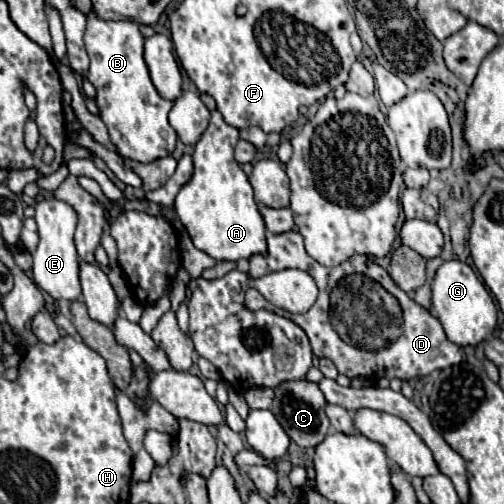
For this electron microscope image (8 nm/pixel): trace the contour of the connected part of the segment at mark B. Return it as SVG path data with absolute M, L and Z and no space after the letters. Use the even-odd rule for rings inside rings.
M88 13L84 43L90 55L86 79L98 91L96 105L100 109L100 119L106 123L118 153L140 163L152 163L172 155L176 131L168 123L168 111L174 103L162 99L152 85L144 63L144 37L140 35L138 25L132 21L102 21L94 13Z

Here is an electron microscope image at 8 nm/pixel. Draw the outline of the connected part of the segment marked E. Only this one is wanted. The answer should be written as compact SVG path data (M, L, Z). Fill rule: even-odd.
M42 199L36 203L36 215L40 243L34 253L34 267L32 267L32 279L34 283L50 293L56 301L76 301L80 293L80 281L78 281L78 253L74 247L74 229L76 229L76 211L58 199Z

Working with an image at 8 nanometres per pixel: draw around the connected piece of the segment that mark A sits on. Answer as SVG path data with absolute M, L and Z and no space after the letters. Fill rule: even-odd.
M212 111L208 129L194 145L194 173L180 187L174 211L186 227L196 249L208 253L218 261L248 259L256 253L266 253L266 225L252 197L252 187L246 173L234 159L238 129L228 125L218 111Z

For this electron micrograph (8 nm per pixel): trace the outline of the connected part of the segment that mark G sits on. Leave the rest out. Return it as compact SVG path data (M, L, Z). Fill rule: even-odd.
M446 261L436 271L436 277L432 283L432 309L438 321L442 323L446 337L460 347L482 343L486 337L494 333L498 325L496 305L490 293L480 283L472 267L462 261Z

